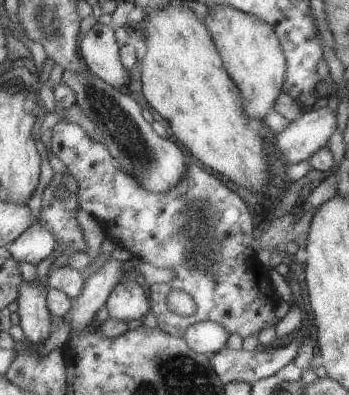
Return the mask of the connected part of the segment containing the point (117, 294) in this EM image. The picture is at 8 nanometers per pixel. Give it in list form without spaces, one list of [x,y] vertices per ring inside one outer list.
[[[121,280],[111,289],[105,308],[110,318],[140,320],[150,312],[148,294],[137,283]]]

